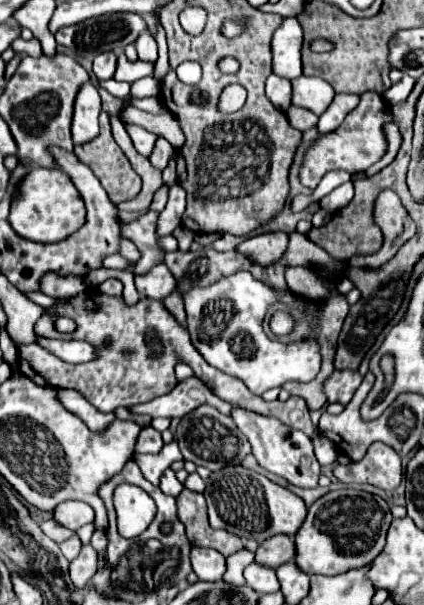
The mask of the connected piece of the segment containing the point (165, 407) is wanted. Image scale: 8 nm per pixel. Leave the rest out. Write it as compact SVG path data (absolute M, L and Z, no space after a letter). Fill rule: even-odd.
M188 378L178 382L176 388L168 396L158 396L146 404L134 404L128 408L130 414L146 414L150 418L166 416L166 418L182 418L196 410L202 404L214 406L218 412L230 416L232 406L214 396L198 378Z

